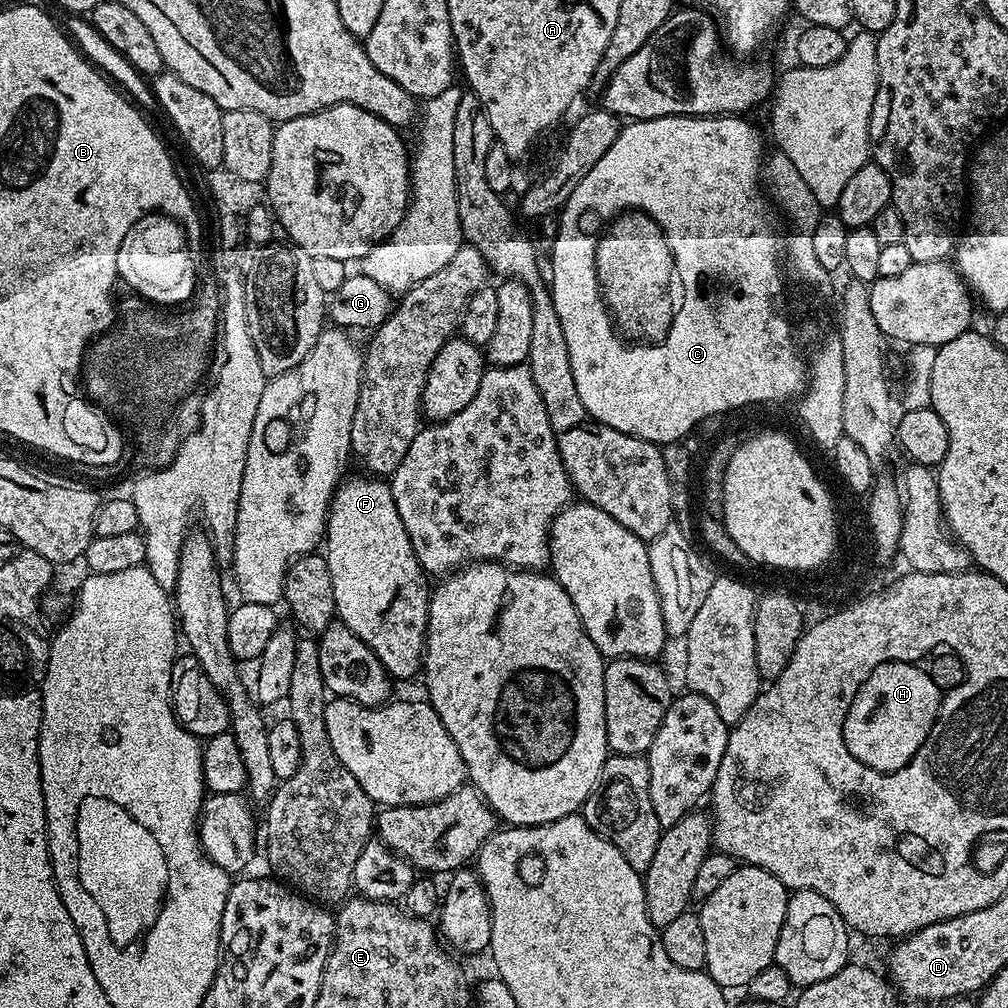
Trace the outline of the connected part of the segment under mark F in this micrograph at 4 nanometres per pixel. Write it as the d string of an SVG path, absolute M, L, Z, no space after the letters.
M384 478L364 479L368 480L345 479L332 493L322 548L328 558L330 578L334 578L334 602L339 623L354 630L354 634L374 650L378 662L382 662L393 681L400 682L410 679L415 672L417 675L424 662L430 580L414 554L414 546L410 546L410 534L406 534L398 506L394 506L391 483Z

